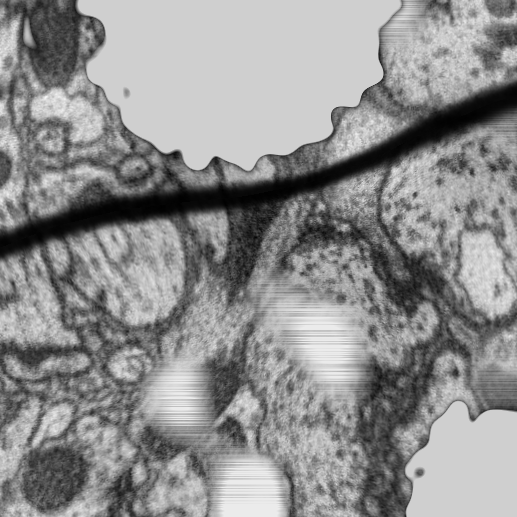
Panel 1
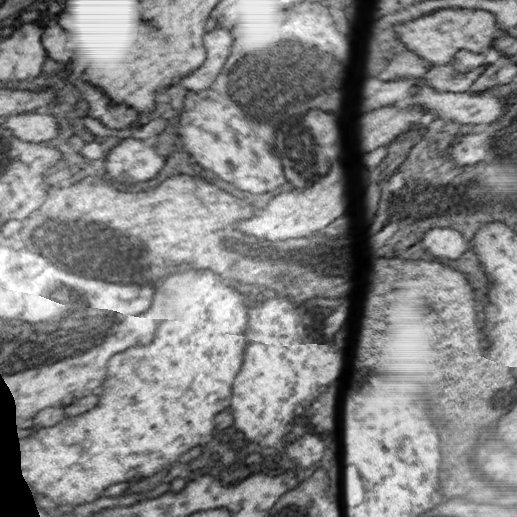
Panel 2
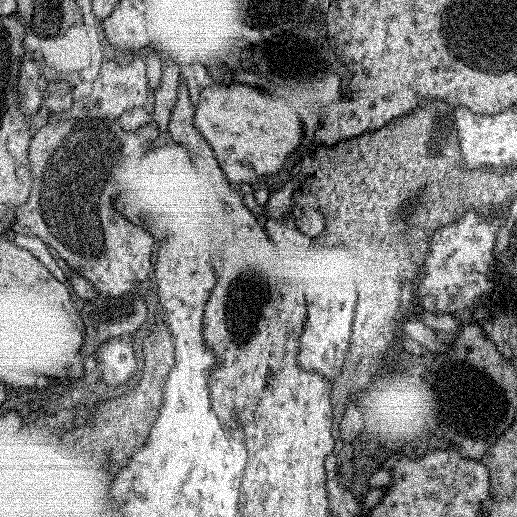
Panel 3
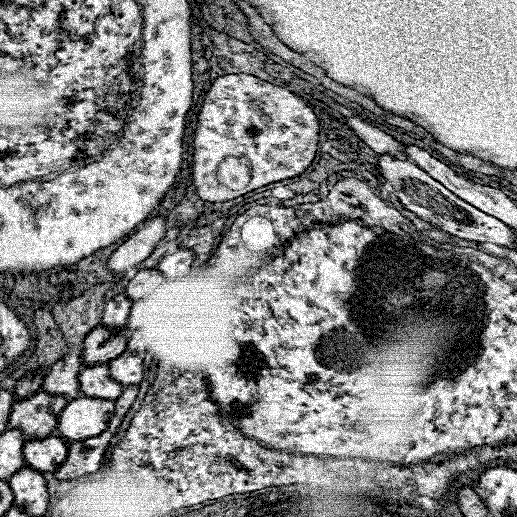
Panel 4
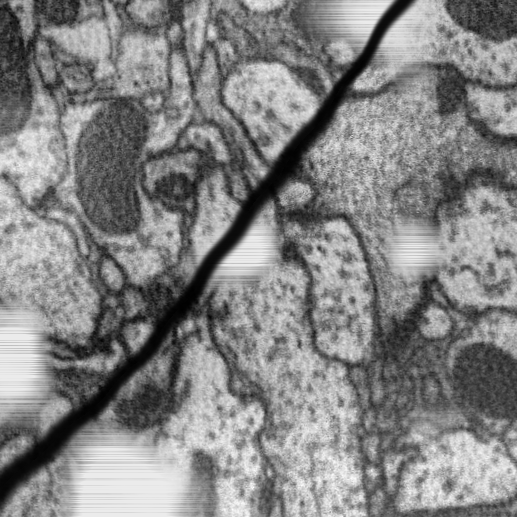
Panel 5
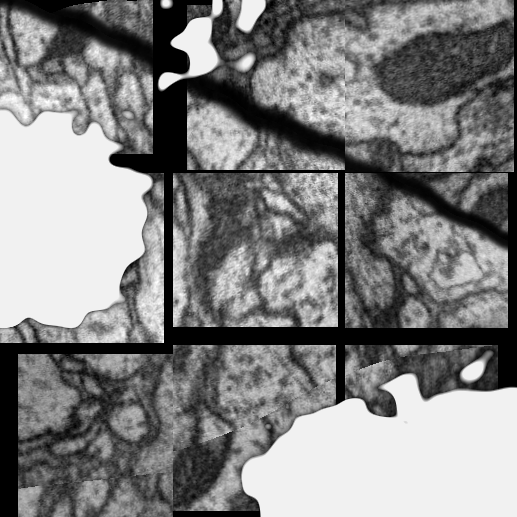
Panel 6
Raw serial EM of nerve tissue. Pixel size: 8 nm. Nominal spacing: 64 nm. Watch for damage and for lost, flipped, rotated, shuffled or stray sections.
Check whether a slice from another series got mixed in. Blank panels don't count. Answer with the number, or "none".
4

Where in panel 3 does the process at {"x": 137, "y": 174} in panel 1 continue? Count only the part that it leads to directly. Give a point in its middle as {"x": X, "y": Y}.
{"x": 132, "y": 120}

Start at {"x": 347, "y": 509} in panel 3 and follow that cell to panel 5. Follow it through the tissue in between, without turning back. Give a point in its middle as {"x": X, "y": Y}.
{"x": 372, "y": 472}

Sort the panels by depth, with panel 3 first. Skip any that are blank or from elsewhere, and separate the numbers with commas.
3, 5, 6, 2, 1

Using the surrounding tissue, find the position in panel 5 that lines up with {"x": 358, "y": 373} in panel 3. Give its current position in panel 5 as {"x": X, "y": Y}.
{"x": 385, "y": 359}

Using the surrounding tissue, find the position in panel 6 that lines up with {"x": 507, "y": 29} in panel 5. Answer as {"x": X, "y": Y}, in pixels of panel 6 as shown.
{"x": 446, "y": 96}

